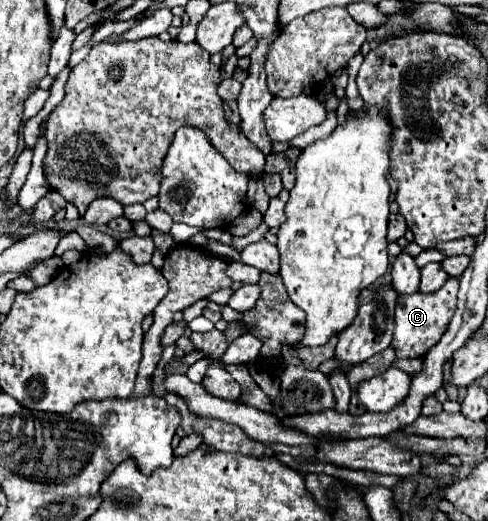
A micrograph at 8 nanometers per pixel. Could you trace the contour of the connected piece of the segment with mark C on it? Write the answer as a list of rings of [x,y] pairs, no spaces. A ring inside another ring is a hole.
[[[448,278],[448,282],[434,294],[400,294],[394,312],[394,338],[392,348],[398,358],[424,358],[432,346],[442,338],[452,314],[456,310],[456,294],[458,294],[458,278]]]

